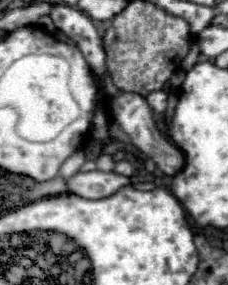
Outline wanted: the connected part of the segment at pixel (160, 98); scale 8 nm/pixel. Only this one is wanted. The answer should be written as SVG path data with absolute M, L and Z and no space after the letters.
M154 91L146 97L148 105L156 111L156 113L162 113L166 109L166 93L164 91Z

